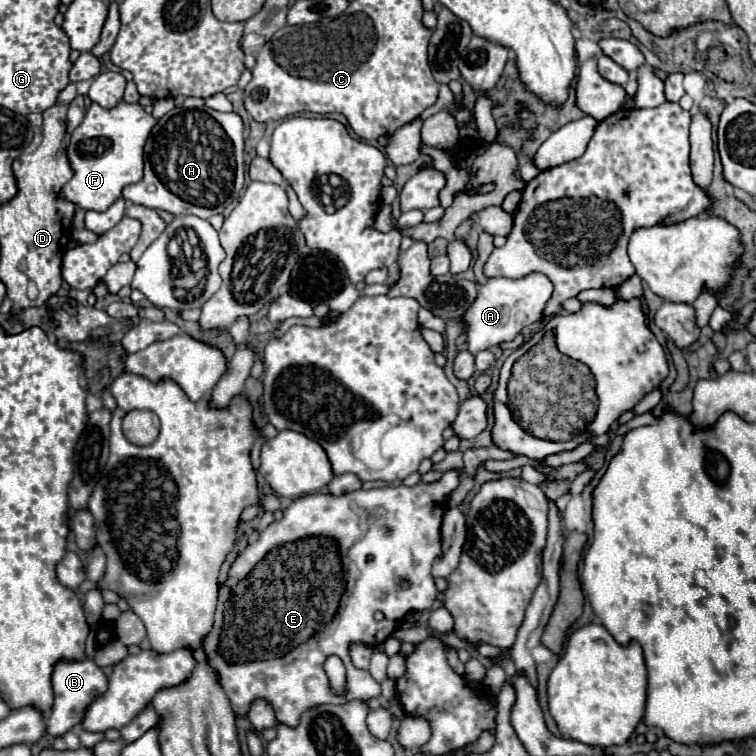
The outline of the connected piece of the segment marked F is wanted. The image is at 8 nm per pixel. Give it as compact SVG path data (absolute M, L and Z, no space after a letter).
M122 100L114 108L102 108L92 102L86 108L82 124L70 136L66 154L74 176L60 188L58 196L84 210L106 210L114 200L122 196L124 186L142 180L144 144L154 122L154 116L148 114L140 104Z

